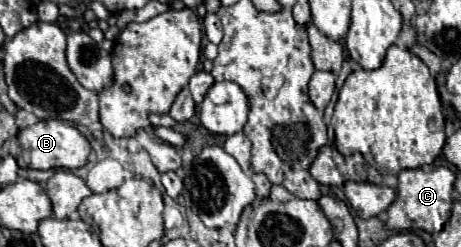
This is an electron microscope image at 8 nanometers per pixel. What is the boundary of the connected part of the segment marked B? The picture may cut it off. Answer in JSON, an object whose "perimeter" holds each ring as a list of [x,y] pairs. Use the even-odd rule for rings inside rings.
{"perimeter":[[[46,119],[38,121],[18,133],[20,153],[16,157],[18,165],[22,169],[78,169],[84,167],[90,155],[90,143],[88,139],[70,123],[64,123],[60,119]]]}

